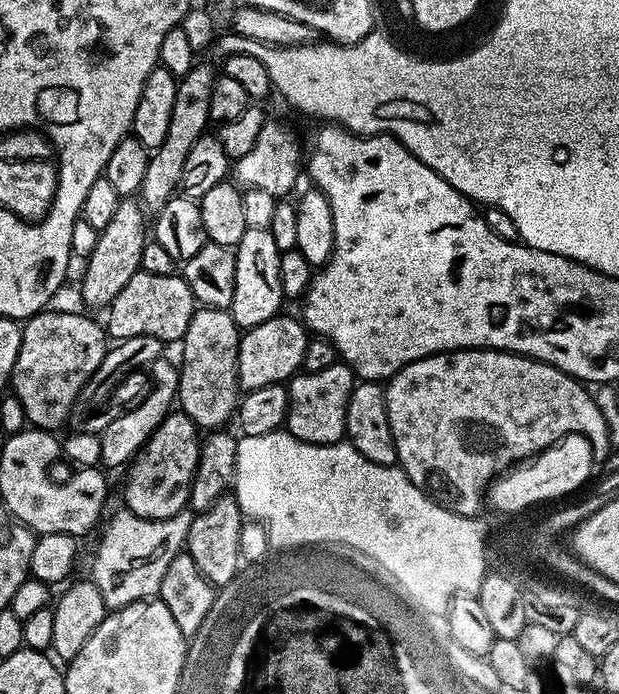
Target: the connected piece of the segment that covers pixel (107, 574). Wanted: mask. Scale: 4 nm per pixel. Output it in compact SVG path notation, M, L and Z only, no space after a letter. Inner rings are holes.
M119 510L104 530L96 557L92 560L90 578L102 590L102 598L109 610L155 597L162 586L166 566L185 547L193 513L185 510L165 520L138 518L127 510Z

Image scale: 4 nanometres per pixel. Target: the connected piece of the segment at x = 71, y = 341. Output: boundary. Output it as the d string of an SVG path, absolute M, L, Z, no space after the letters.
M45 310L31 316L22 324L22 346L18 346L18 362L14 362L14 370L10 381L10 392L22 402L22 410L26 414L28 424L45 430L56 430L56 427L68 420L72 415L72 407L79 398L86 382L102 366L102 358L110 347L109 337L105 329L100 328L88 316L80 312L52 312Z

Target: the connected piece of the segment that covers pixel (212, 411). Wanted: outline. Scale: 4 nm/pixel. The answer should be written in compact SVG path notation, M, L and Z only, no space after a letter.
M197 307L196 313L190 318L190 326L186 326L182 341L184 349L180 352L181 360L178 360L180 381L176 395L179 411L185 412L201 430L223 429L227 425L224 423L233 419L242 395L238 382L238 346L241 335L242 329L234 322L231 311L222 308Z

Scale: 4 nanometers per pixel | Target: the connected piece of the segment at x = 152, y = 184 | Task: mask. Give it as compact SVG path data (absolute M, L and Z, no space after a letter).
M203 62L197 63L186 75L179 77L174 98L174 110L170 113L170 127L166 130L166 138L162 138L162 146L158 146L149 155L146 166L146 178L142 178L142 186L138 199L149 213L155 214L166 206L166 202L180 188L182 166L186 166L186 157L194 142L205 135L210 128L210 90L214 90L217 73L211 72Z

